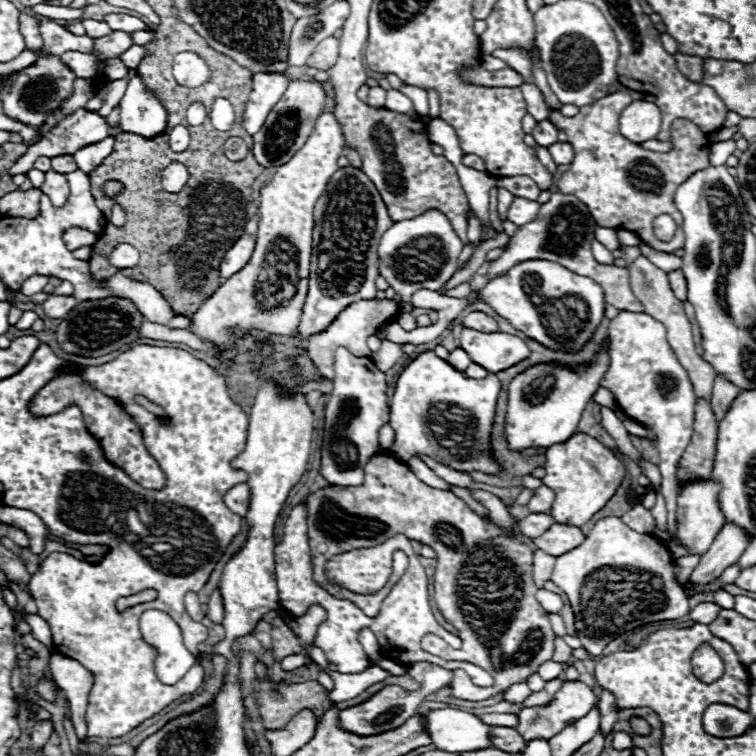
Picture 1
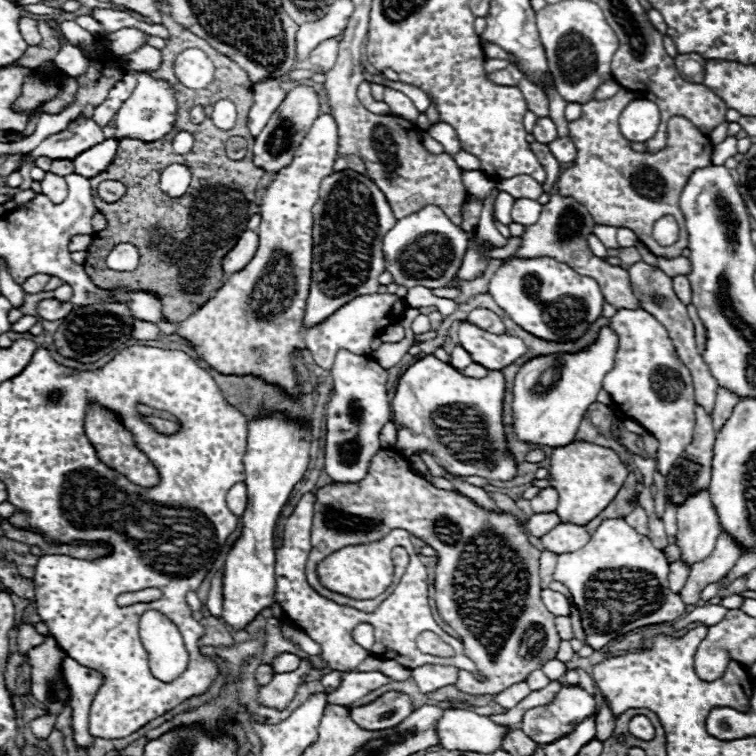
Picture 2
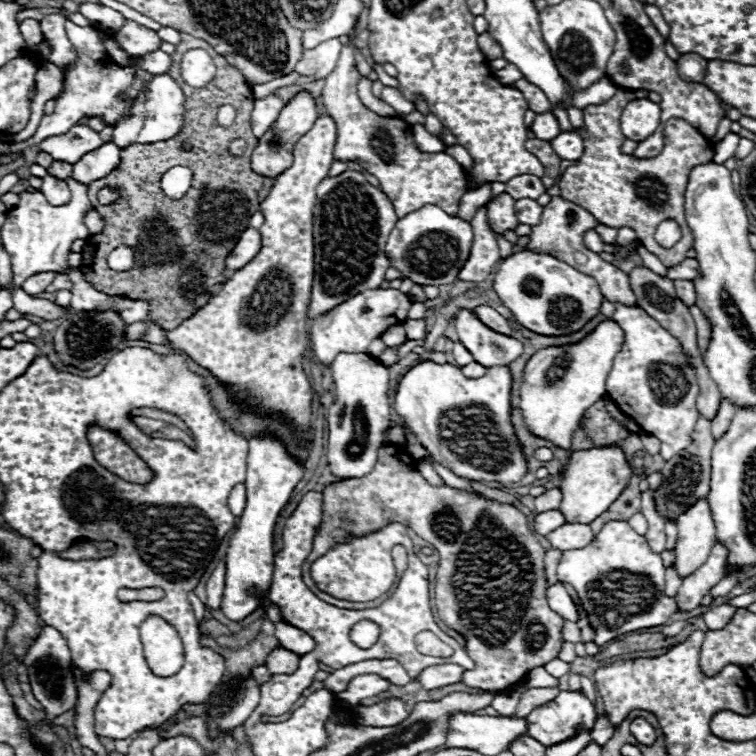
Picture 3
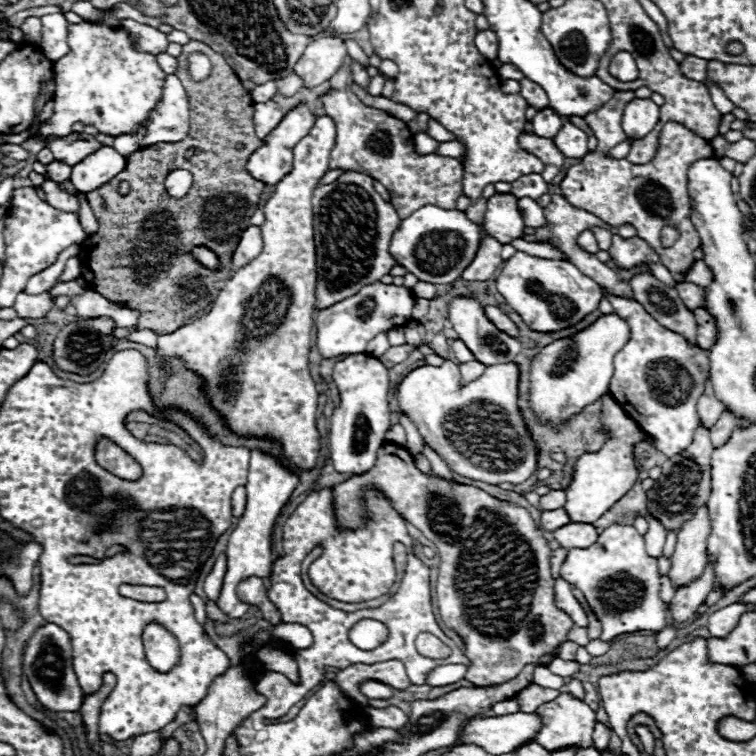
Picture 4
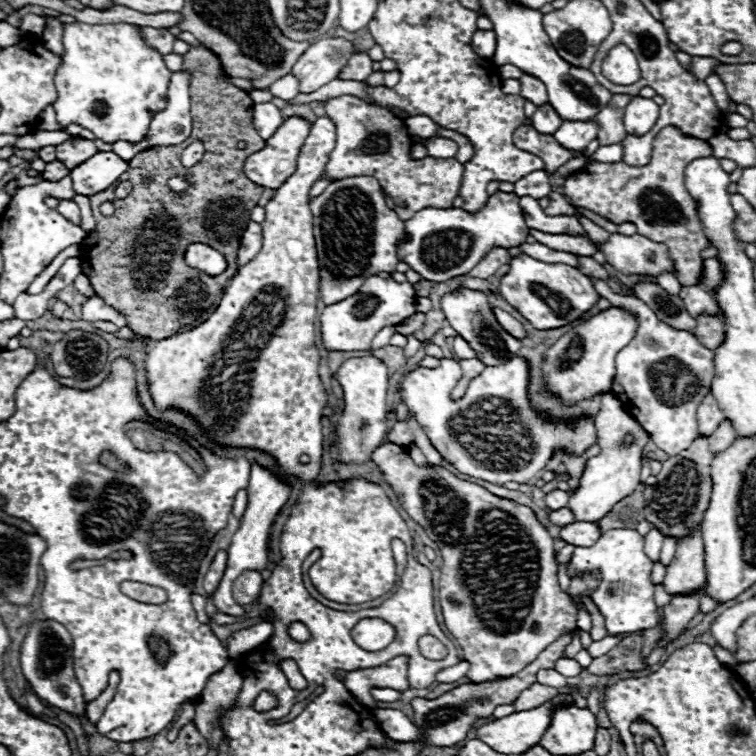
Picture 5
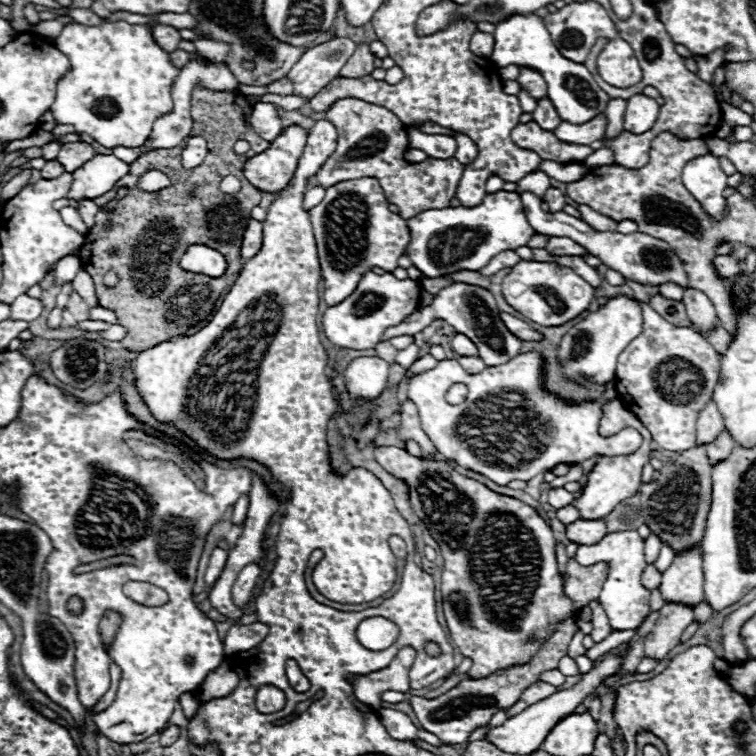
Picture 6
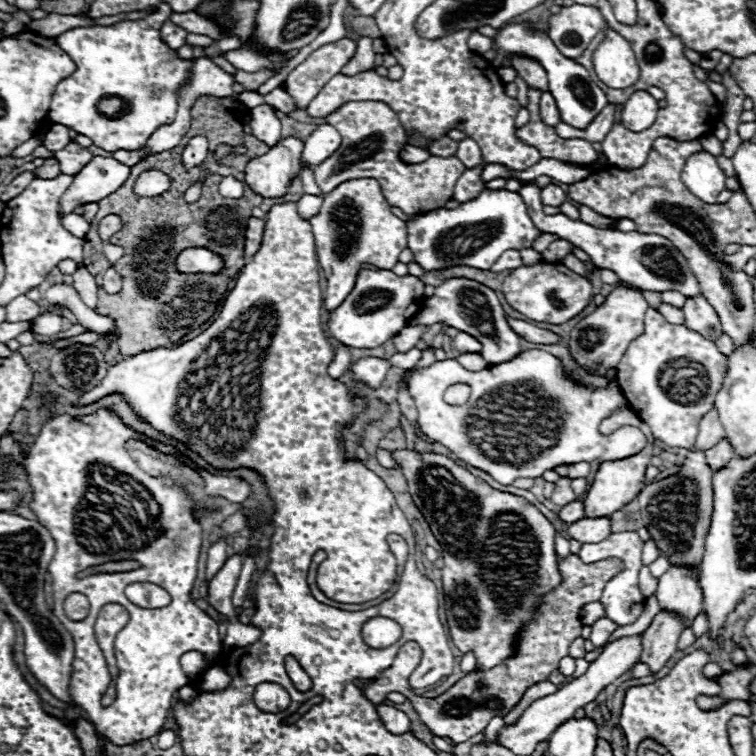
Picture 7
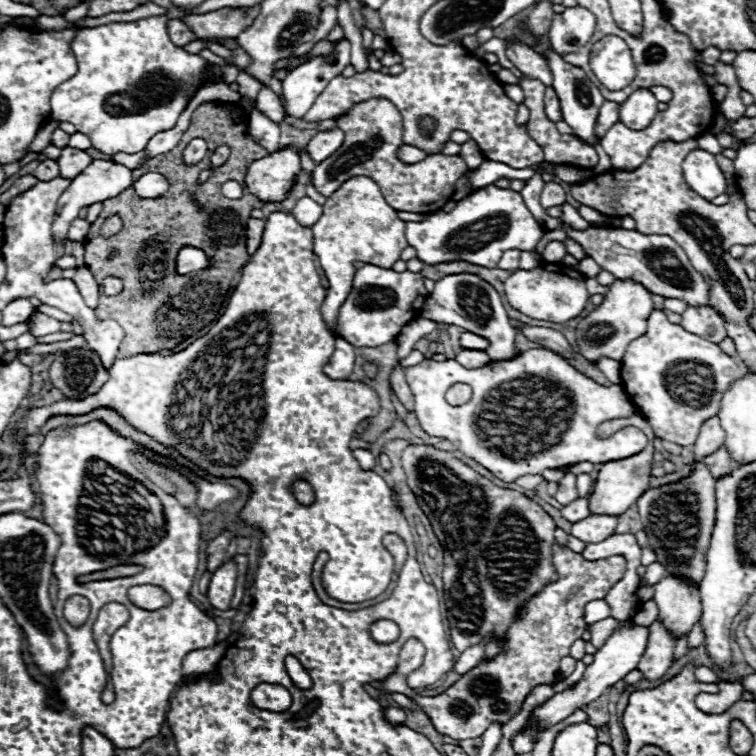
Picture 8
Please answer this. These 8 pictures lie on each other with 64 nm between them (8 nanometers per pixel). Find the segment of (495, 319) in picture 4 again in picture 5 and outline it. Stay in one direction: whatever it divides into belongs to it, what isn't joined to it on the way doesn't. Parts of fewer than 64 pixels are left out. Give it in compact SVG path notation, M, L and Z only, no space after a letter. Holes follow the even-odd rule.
M492 308L492 314L494 314L494 318L498 320L498 324L500 324L508 334L512 334L514 338L526 336L526 330L522 328L522 324L520 324L516 318L512 318L508 312L504 312L504 310L500 310L500 308Z

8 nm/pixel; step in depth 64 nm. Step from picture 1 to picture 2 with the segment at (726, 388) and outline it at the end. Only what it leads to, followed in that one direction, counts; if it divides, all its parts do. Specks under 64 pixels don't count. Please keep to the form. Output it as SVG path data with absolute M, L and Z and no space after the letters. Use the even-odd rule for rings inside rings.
M718 386L716 402L714 402L714 410L712 410L712 420L714 420L714 430L716 432L724 426L726 418L732 414L736 402L738 402L738 396L734 396L734 392Z

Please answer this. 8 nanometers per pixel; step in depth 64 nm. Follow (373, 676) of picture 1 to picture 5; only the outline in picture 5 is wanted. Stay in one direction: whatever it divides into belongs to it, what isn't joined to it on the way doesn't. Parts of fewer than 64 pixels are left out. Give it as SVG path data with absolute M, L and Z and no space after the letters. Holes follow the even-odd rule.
M372 688L370 690L372 692L372 698L374 700L386 700L386 702L394 702L394 700L398 700L400 698L400 692L398 690L392 690L392 688Z

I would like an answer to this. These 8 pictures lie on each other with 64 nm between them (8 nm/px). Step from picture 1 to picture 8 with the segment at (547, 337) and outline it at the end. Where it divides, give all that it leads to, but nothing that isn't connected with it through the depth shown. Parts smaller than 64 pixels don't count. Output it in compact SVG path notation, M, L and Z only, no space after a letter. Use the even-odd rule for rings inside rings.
M544 264L534 270L516 270L506 278L504 294L510 306L526 314L528 318L548 320L556 324L576 318L590 298L584 276L572 268L566 268L564 264Z

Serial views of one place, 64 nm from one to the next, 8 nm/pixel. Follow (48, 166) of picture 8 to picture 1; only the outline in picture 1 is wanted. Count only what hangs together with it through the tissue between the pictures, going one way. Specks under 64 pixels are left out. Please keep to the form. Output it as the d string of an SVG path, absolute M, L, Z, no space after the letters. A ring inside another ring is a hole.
M54 156L52 158L52 170L58 170L58 172L74 172L78 166L76 166L76 160L74 156Z

